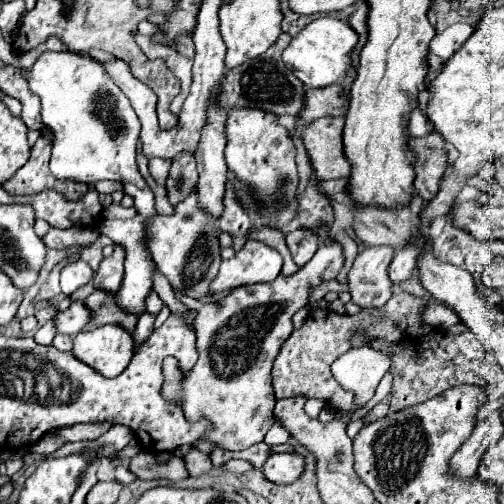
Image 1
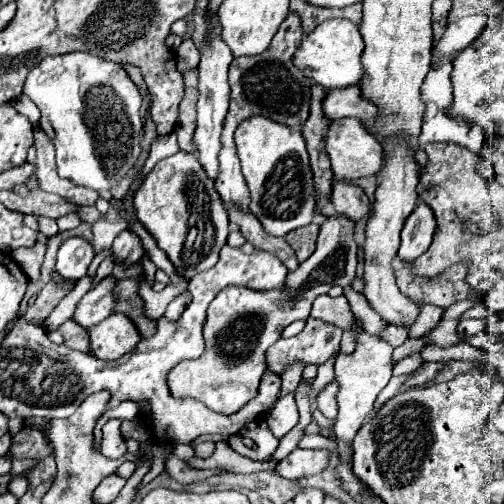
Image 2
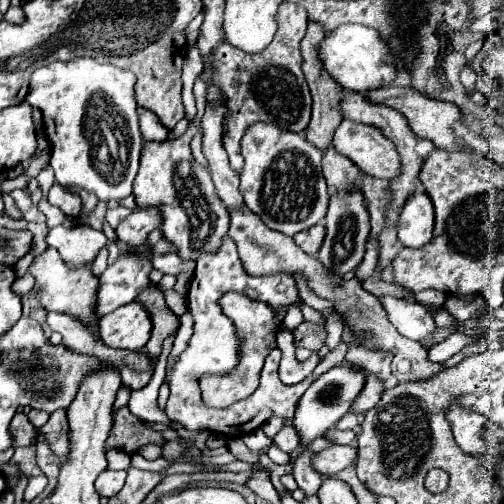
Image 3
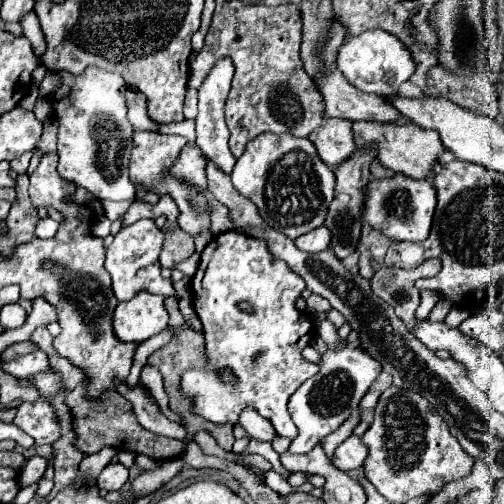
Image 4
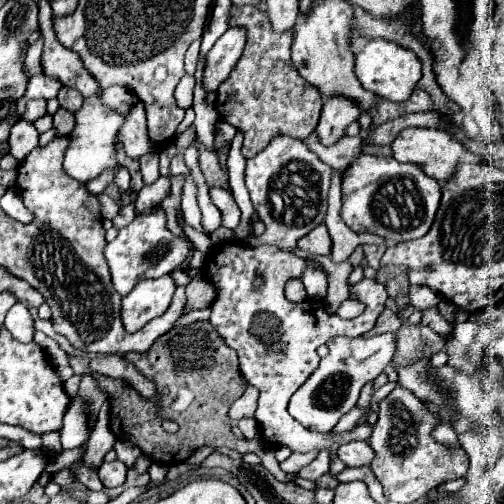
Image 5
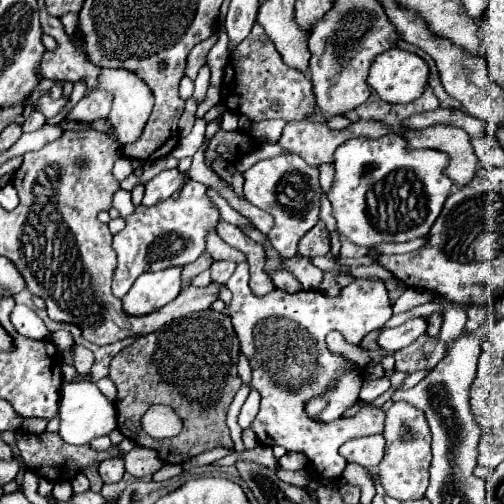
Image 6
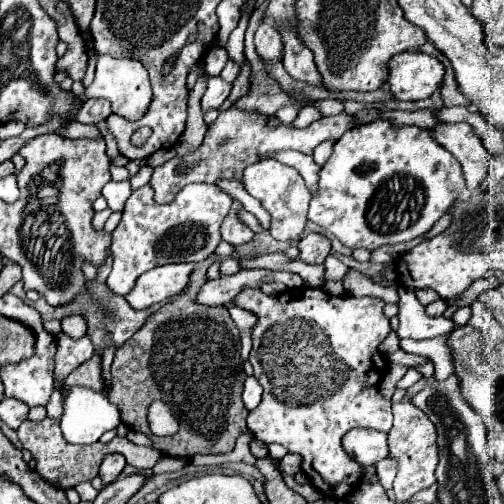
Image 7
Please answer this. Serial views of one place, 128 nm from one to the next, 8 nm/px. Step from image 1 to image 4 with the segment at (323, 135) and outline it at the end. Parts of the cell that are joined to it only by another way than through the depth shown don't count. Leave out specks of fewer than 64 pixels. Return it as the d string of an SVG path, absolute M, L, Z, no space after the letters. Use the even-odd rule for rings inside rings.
M354 122L354 144L356 148L362 148L364 144L376 144L378 146L378 158L384 166L388 166L394 172L402 172L406 176L412 176L416 180L434 176L434 168L438 164L440 154L444 152L442 142L436 132L424 130L416 124L380 124L380 122Z

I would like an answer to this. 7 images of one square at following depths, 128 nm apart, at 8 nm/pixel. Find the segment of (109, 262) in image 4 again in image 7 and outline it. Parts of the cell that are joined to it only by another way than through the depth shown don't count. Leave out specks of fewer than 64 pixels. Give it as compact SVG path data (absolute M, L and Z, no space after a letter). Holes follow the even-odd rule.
M146 184L132 192L126 200L122 220L112 232L112 272L106 280L108 288L126 296L140 274L172 262L202 262L214 254L220 244L220 224L232 206L232 198L216 184L188 184L174 202L156 204L152 186Z

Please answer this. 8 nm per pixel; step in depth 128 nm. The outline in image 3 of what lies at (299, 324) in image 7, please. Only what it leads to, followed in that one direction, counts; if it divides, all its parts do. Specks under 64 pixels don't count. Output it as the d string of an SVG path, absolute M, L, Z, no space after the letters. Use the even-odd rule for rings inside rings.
M224 236L222 244L216 252L200 254L198 266L194 270L194 280L188 290L188 308L194 316L194 336L190 338L188 348L180 354L178 362L174 366L174 372L166 376L170 380L170 398L166 404L166 416L170 420L184 424L188 430L210 430L210 432L224 434L228 438L248 434L248 432L260 428L272 416L282 418L284 426L292 426L296 402L304 394L304 390L312 384L314 378L306 376L302 382L292 384L292 386L280 382L278 366L280 366L282 350L278 346L268 354L266 364L262 368L260 386L256 388L256 392L252 396L248 396L242 402L236 402L228 408L222 408L222 410L208 408L202 402L200 384L196 384L196 380L200 380L200 376L206 372L208 374L230 372L240 360L238 356L240 356L242 340L240 340L232 320L228 320L228 316L224 316L224 312L220 310L220 302L218 302L220 296L224 296L228 292L242 292L248 298L270 304L270 308L276 308L276 310L282 310L299 299L298 286L292 276L284 276L284 274L248 276L248 272L244 272L244 264L240 264L236 242L230 236Z

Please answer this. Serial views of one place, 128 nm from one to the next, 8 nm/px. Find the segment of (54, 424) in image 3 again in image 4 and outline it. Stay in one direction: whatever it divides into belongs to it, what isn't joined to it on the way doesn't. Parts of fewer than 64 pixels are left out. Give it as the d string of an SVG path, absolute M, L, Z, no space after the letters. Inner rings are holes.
M82 378L80 384L66 398L66 404L72 408L72 414L74 414L74 430L78 434L76 444L84 454L98 452L102 446L114 446L118 450L146 454L154 460L180 458L188 440L158 438L158 436L150 438L150 430L140 426L130 402L124 396L120 396L116 390L112 390L112 392L104 392L104 400L100 400L100 404L88 404L88 396L84 396L84 384L88 384L88 382Z

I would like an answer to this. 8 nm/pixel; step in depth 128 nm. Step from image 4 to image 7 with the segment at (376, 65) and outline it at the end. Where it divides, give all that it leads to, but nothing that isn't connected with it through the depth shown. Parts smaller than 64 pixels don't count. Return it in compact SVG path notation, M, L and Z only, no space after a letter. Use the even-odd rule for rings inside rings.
M402 52L388 62L388 86L398 100L424 100L440 90L444 64L424 52Z

